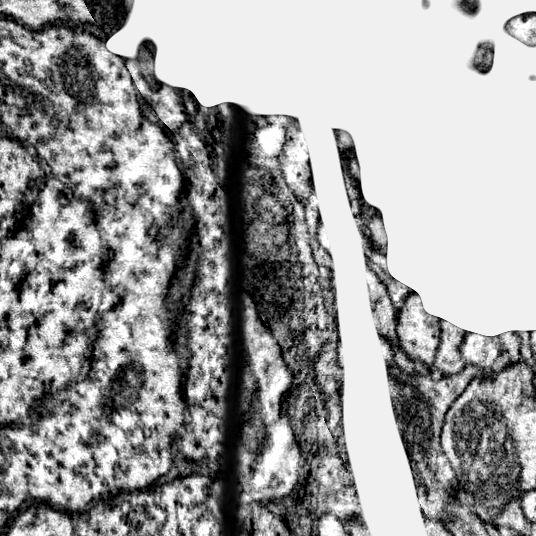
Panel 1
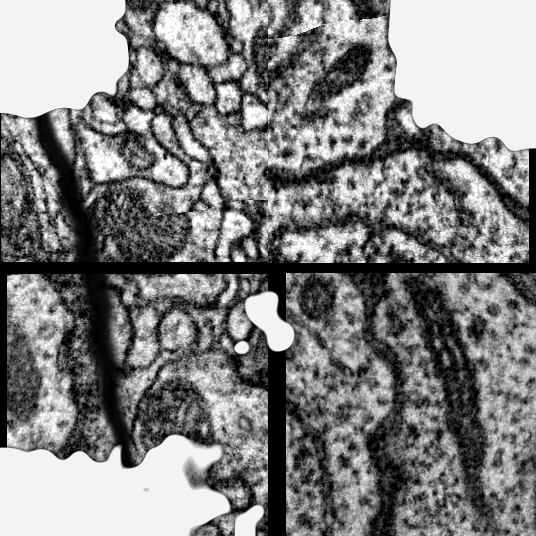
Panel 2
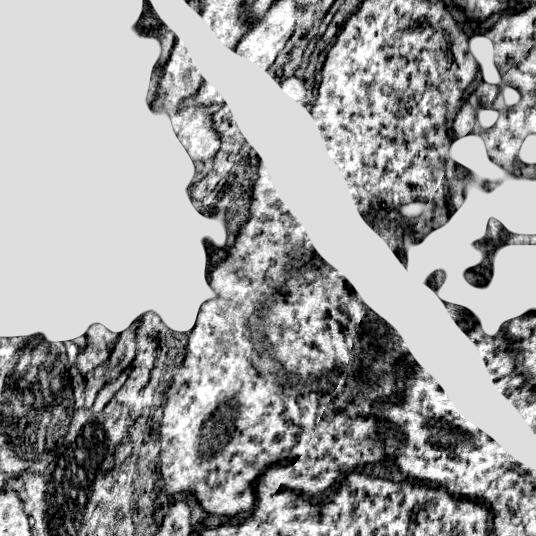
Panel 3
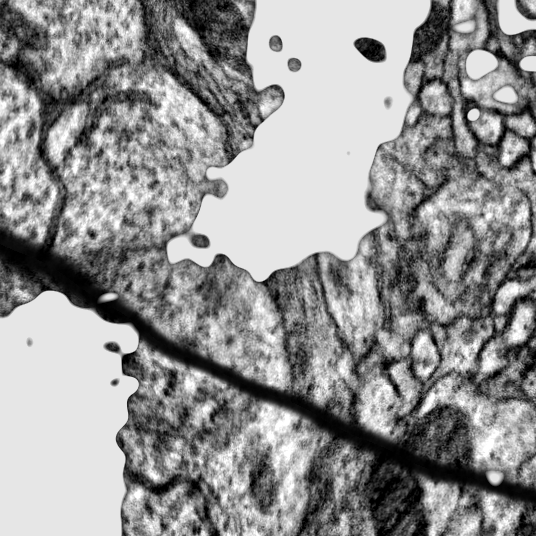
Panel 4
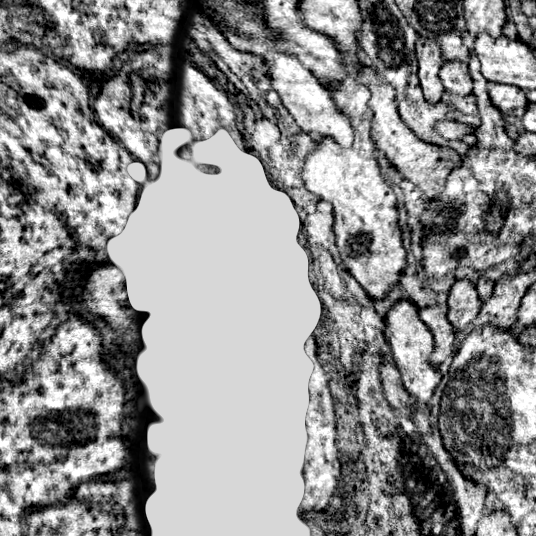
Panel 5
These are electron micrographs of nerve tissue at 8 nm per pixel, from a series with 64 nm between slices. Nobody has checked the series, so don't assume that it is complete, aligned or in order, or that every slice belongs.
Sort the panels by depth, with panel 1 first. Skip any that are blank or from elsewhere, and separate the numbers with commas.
1, 2, 3, 5, 4

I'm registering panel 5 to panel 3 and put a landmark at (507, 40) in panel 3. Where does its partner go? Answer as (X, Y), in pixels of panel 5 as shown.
(60, 81)

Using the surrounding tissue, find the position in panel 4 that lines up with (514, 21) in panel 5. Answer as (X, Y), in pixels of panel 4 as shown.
(496, 36)

